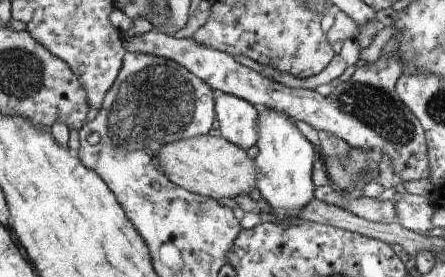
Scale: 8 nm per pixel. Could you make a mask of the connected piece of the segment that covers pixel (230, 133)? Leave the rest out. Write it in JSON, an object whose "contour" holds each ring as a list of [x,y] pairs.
{"contour":[[[222,93],[216,99],[216,112],[221,135],[225,139],[244,148],[245,151],[256,145],[259,133],[259,114],[254,105],[240,97]]]}

